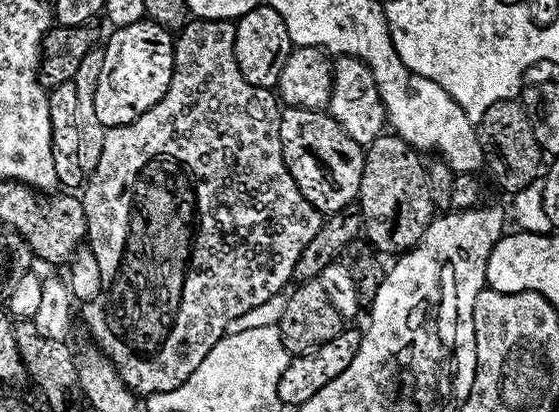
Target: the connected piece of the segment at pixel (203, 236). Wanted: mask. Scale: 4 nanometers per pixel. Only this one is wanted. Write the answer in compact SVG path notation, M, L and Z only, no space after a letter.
M193 17L174 38L172 56L172 79L168 91L138 120L125 126L110 126L105 129L102 140L102 156L98 156L98 164L92 174L87 175L82 187L82 199L85 206L85 218L88 225L87 245L98 260L101 273L101 290L99 297L83 303L84 326L93 338L95 345L114 364L120 378L137 395L147 396L154 393L170 392L178 388L206 360L206 352L218 344L218 340L228 333L230 320L238 320L242 312L250 312L250 308L258 308L258 304L266 304L270 296L281 293L287 282L293 281L294 264L298 264L298 256L302 256L302 248L314 240L314 232L318 232L322 221L319 210L315 210L302 196L298 184L294 184L294 176L284 163L282 156L282 140L280 139L281 103L271 89L250 84L242 76L238 68L238 60L234 52L236 43L236 22L227 18Z

